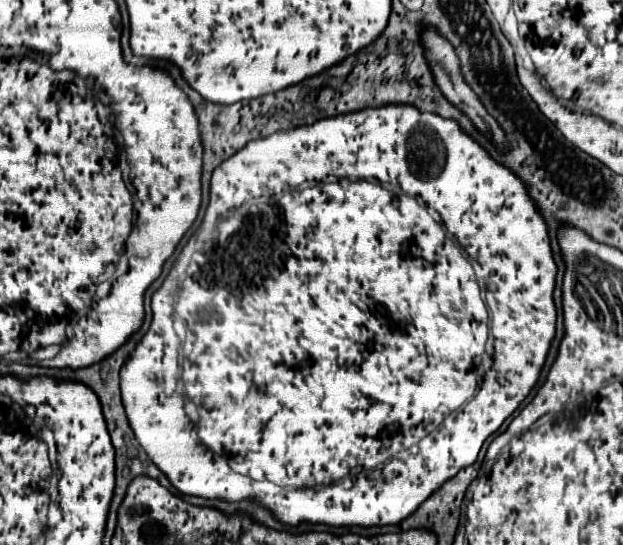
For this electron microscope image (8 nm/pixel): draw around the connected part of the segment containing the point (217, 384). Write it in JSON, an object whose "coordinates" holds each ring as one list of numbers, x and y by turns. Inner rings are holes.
{"coordinates":[[378,106,370,110,356,110,356,114,322,118,322,122,314,122,310,126,296,126,294,130,248,142,242,150,238,150,238,154,232,154,226,158,226,162,222,162,222,166,218,166,218,170,214,170,210,180,210,204,198,232,194,232,190,239,184,248,190,248,190,254,192,250,196,252,192,254,188,268,172,268,162,286,154,292,150,328,122,366,122,404,126,406,126,416,138,444,178,492,206,500,222,500,228,504,250,500,272,512,272,516,284,526,296,528,300,524,326,524,334,528,372,528,406,520,446,480,454,478,462,468,476,462,486,438,502,426,502,422,520,406,520,402,538,382,542,364,556,336,556,306,552,296,558,266,552,256,548,224,536,202,530,198,530,188,526,188,526,182,522,182,512,168,498,164,486,148,482,148,462,130,456,120,420,112,416,106],[382,184,392,184,402,192,396,194],[410,194,420,194,432,208,422,206],[440,216,444,224,440,222],[444,226,458,238,466,252,480,260,482,268,486,268,488,276,484,298,470,260,462,256,464,252,456,238,446,236],[324,274,334,274,334,280,326,280],[488,332,494,336,494,366,490,372,486,372,484,384,480,386,478,366,482,364,482,356,486,352],[178,345,184,345,182,366,178,361],[176,382,182,384,180,392,176,390],[184,396,198,404,196,432,192,432,190,420,184,412]]}

